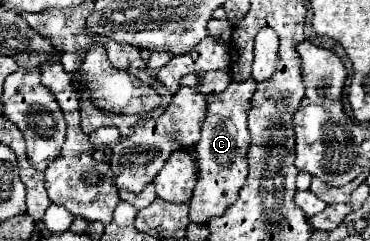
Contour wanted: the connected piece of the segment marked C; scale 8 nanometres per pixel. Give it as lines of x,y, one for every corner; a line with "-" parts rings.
249,77
243,83
231,83
223,93
207,97
207,119
203,123
201,141
195,145
197,163
199,163
199,179
189,201
189,219
195,225
205,225
209,219
219,217
231,207
239,189
245,185
249,175
247,169
247,149
251,145
247,131
247,113
251,109
251,97
255,93
257,81

